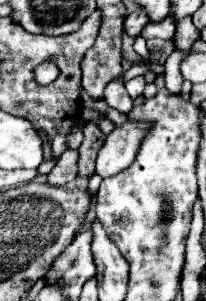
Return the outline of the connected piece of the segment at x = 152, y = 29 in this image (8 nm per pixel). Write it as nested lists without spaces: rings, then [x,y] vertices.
[[[166,18],[164,22],[158,22],[158,24],[150,22],[150,24],[144,28],[142,36],[144,36],[146,40],[148,40],[148,38],[168,38],[168,40],[172,40],[172,38],[174,38],[174,32],[176,32],[174,20],[172,20],[172,18]]]

